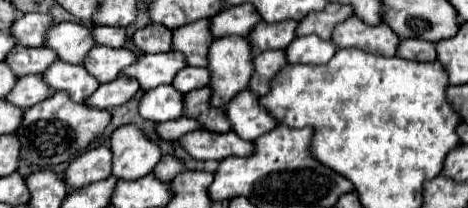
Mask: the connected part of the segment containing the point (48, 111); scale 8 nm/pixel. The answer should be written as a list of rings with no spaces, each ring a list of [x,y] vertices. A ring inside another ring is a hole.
[[[56,92],[52,98],[24,112],[24,120],[20,128],[16,130],[22,142],[22,148],[20,148],[22,160],[28,164],[42,166],[42,168],[74,160],[80,154],[84,154],[98,136],[104,134],[110,120],[112,120],[112,114],[108,110],[84,106],[84,102],[70,100],[68,94]]]

